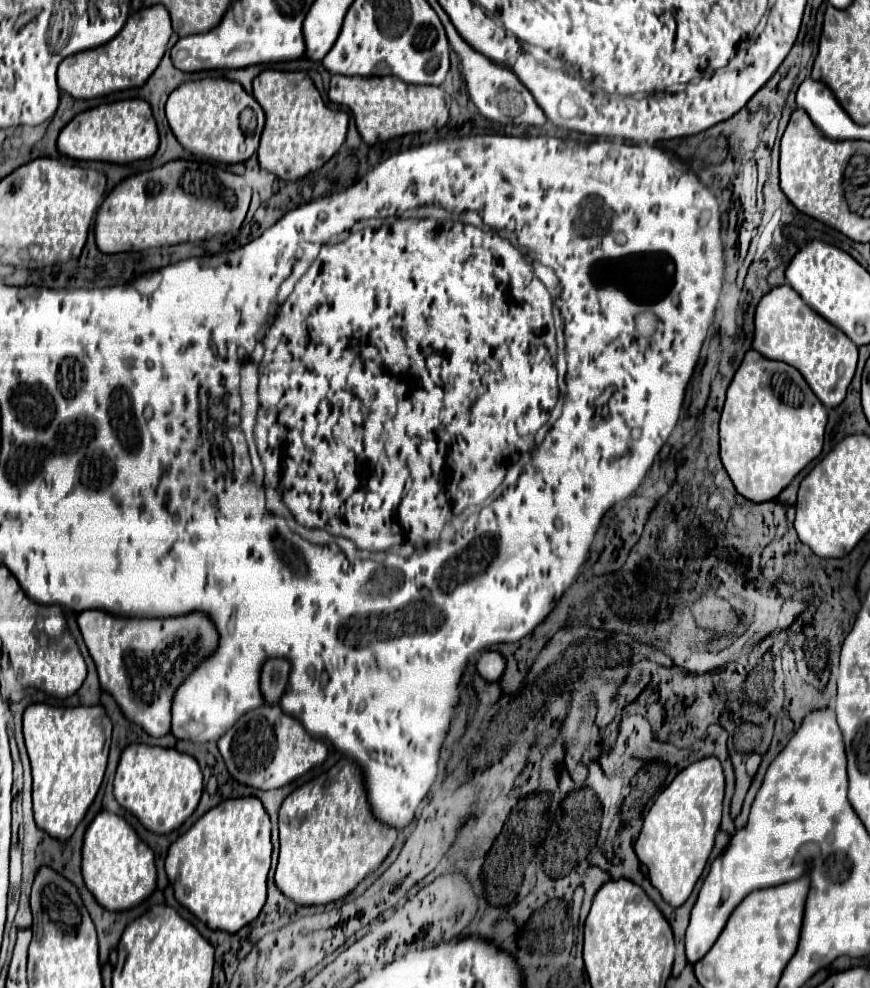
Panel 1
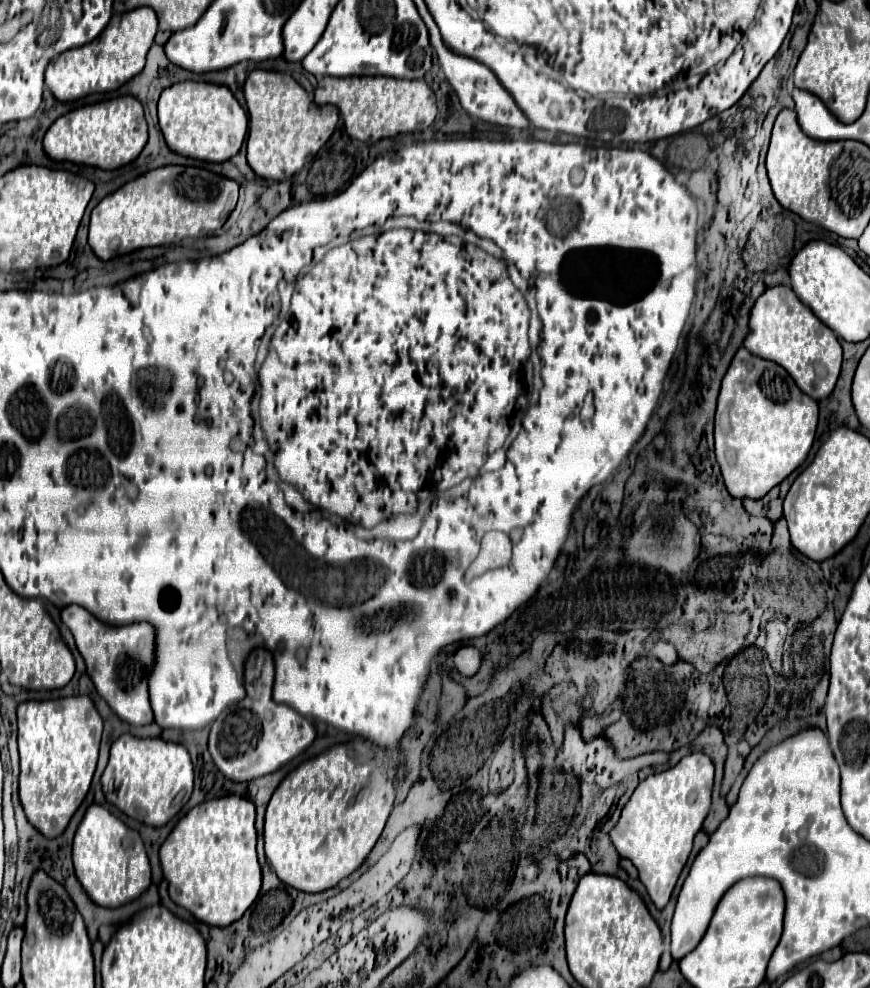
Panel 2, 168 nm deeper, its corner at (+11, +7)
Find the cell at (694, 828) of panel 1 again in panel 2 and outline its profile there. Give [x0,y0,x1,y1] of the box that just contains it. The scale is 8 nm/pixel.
[610,752,714,908]

